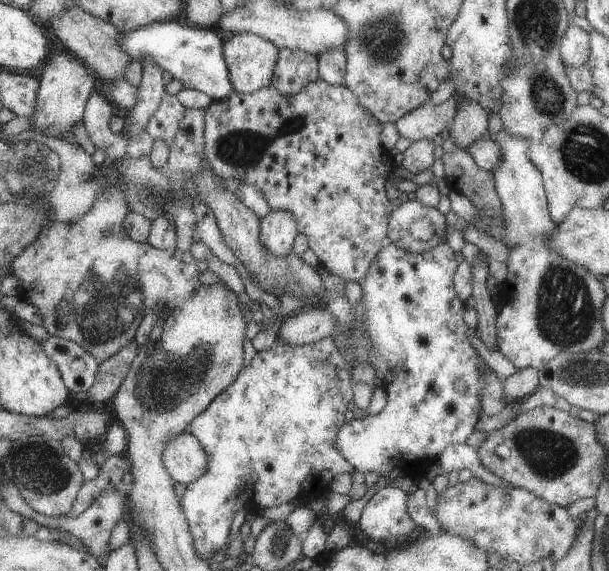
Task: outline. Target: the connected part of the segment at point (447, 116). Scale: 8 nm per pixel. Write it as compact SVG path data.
M452 95L445 102L432 104L429 101L408 111L394 122L397 133L409 141L431 140L447 128L456 114L456 100Z

